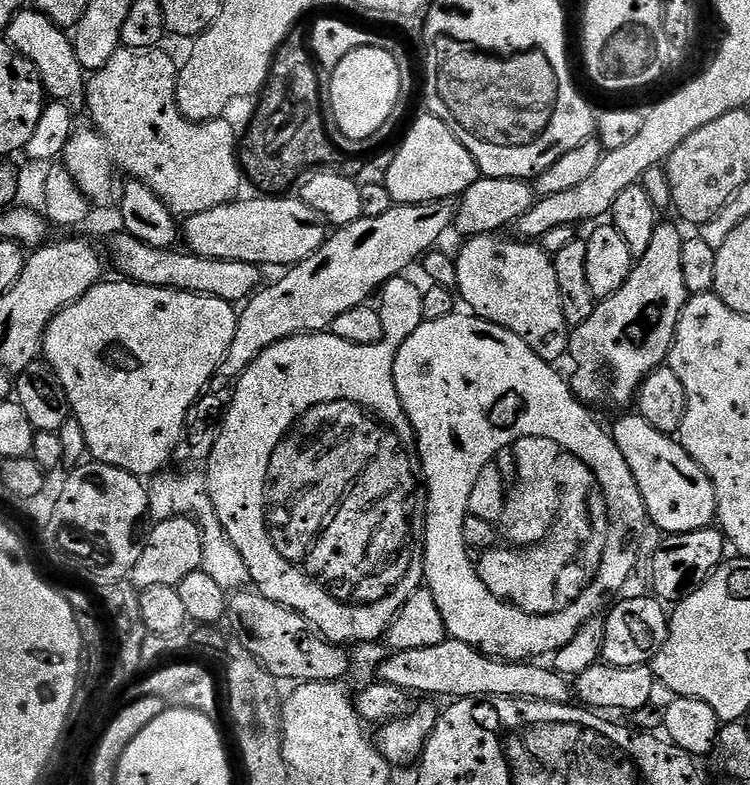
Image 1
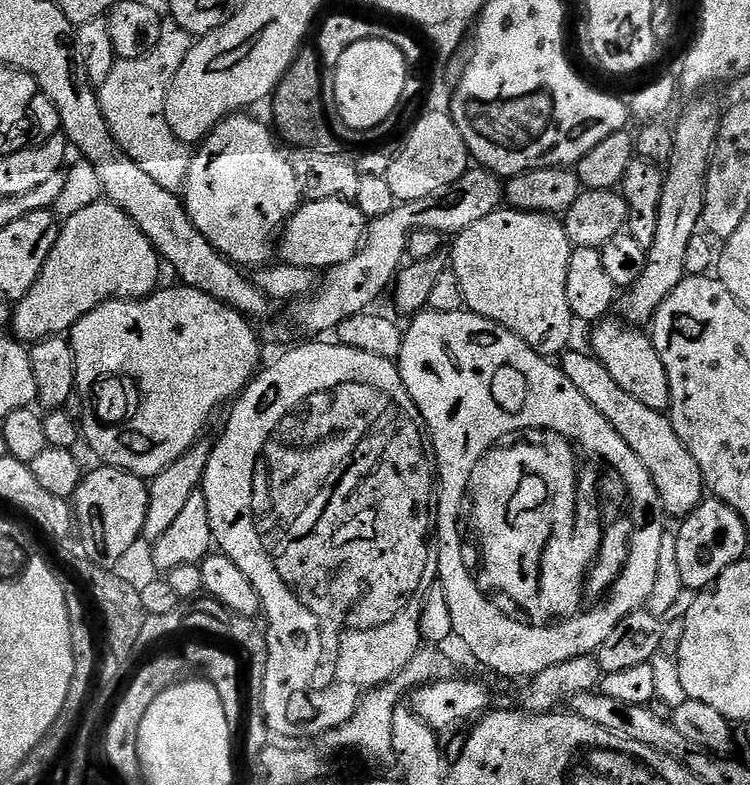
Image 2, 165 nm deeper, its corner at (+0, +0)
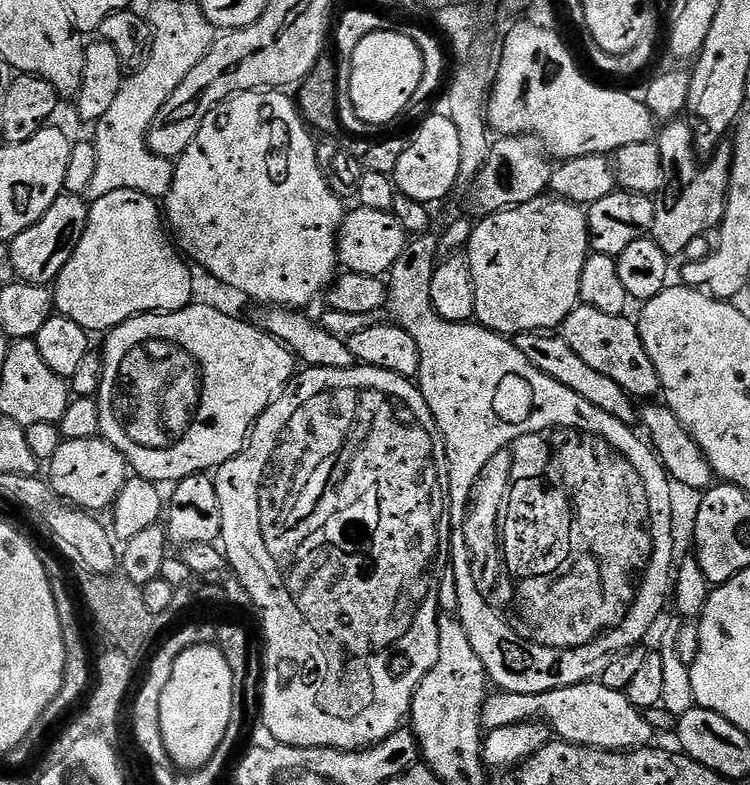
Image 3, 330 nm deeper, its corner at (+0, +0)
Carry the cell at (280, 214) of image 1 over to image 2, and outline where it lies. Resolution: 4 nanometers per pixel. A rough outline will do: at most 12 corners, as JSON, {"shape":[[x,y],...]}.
{"shape":[[351,200],[301,203],[283,263],[327,270],[360,252],[370,221]]}

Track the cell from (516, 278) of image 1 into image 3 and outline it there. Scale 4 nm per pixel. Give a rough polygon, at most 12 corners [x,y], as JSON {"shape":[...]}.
{"shape":[[555,194],[483,217],[475,323],[515,338],[580,304],[585,209]]}

